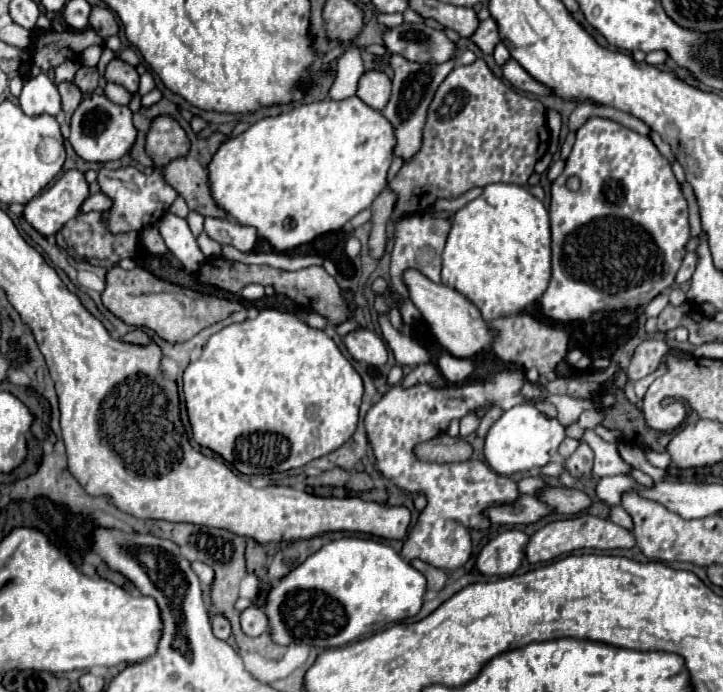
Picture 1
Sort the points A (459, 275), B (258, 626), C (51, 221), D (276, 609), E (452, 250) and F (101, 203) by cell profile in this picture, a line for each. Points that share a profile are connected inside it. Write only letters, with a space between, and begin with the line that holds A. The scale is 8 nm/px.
A E
B
C
D
F

